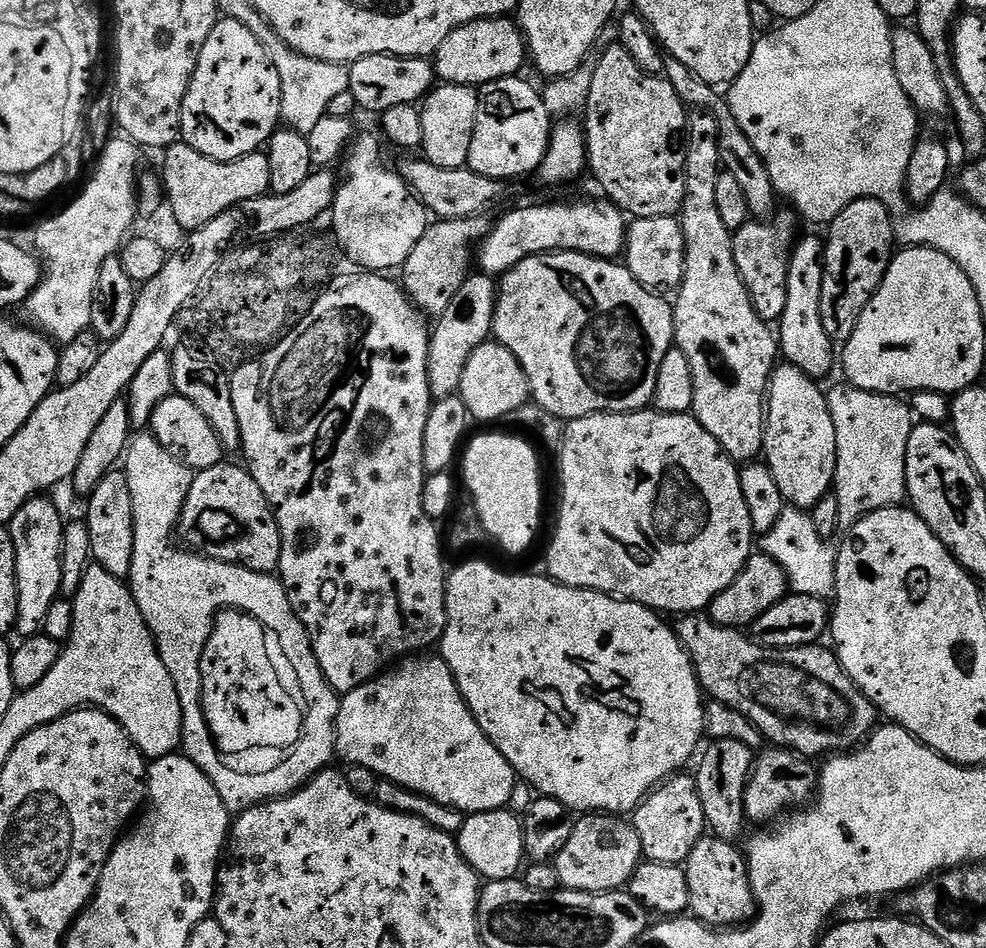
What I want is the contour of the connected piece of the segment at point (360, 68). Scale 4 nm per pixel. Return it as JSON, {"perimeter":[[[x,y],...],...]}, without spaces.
{"perimeter":[[[367,56],[348,68],[348,91],[354,94],[357,109],[382,114],[390,106],[406,106],[423,101],[436,80],[433,61],[418,56]]]}

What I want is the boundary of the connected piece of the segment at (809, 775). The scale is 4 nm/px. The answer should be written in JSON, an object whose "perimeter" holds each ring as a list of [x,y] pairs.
{"perimeter":[[[775,746],[763,749],[753,761],[744,795],[744,815],[749,821],[766,824],[775,821],[782,810],[805,805],[818,787],[818,770],[813,761],[800,753]]]}

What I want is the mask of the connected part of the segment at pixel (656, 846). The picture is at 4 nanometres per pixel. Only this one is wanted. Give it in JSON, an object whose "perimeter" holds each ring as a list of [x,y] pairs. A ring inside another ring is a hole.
{"perimeter":[[[677,774],[653,788],[631,813],[630,823],[638,830],[644,860],[683,865],[690,850],[694,850],[694,846],[698,846],[706,834],[708,819],[702,798],[698,798],[696,777],[692,774],[684,775]]]}

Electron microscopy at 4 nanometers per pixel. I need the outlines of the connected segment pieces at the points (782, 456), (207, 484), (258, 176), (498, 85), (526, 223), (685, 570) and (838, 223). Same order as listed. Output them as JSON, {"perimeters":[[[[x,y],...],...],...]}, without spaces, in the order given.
{"perimeters":[[[[787,362],[781,363],[776,371],[772,373],[772,380],[768,383],[768,398],[766,401],[766,415],[764,417],[764,450],[762,453],[763,459],[766,461],[768,468],[774,474],[774,482],[778,482],[778,490],[782,490],[785,501],[793,508],[803,508],[811,510],[818,502],[822,502],[822,498],[829,495],[833,491],[836,483],[836,448],[834,423],[830,416],[830,410],[827,406],[827,398],[825,389],[819,388],[817,381],[811,376],[807,376],[802,370],[798,370],[794,365]]],[[[222,462],[218,466],[210,466],[210,470],[202,470],[195,473],[192,478],[192,485],[186,494],[186,502],[182,506],[182,514],[180,515],[180,522],[178,525],[179,539],[184,539],[183,543],[189,549],[195,550],[203,555],[208,556],[212,560],[221,560],[227,564],[240,564],[244,568],[249,568],[255,572],[270,572],[275,573],[280,566],[280,555],[282,554],[282,542],[280,541],[280,531],[278,530],[278,522],[275,514],[272,513],[272,507],[268,505],[266,494],[262,494],[262,486],[258,486],[258,482],[254,482],[251,472],[247,467],[236,464],[228,464],[229,462]]],[[[177,142],[163,149],[164,174],[162,173],[163,195],[166,197],[166,208],[172,211],[176,224],[184,228],[185,233],[198,230],[210,222],[210,218],[218,218],[230,206],[238,206],[238,202],[246,202],[250,198],[258,198],[265,195],[270,189],[270,162],[263,151],[251,152],[249,156],[243,156],[230,162],[218,162],[198,154],[189,144]]],[[[519,75],[507,76],[479,89],[478,114],[474,122],[474,138],[470,142],[467,167],[491,180],[509,182],[508,180],[516,180],[519,176],[528,176],[531,172],[533,175],[539,169],[542,158],[546,156],[552,137],[554,120],[546,110],[541,93],[520,79]]],[[[576,200],[573,204],[532,204],[529,208],[516,208],[508,212],[500,221],[493,223],[488,235],[478,245],[479,271],[483,275],[499,278],[509,272],[518,262],[531,256],[540,256],[543,252],[581,252],[587,256],[616,258],[624,251],[624,233],[626,216],[611,200]]],[[[655,410],[592,412],[586,418],[567,421],[564,438],[558,445],[558,451],[560,451],[560,517],[556,520],[556,533],[552,536],[552,545],[548,548],[548,569],[546,569],[547,575],[551,579],[557,580],[558,583],[565,584],[571,588],[589,588],[595,592],[606,592],[610,596],[619,596],[622,600],[633,600],[639,604],[645,604],[647,608],[661,614],[669,614],[668,612],[676,612],[675,614],[700,614],[705,610],[711,609],[713,598],[718,594],[722,594],[722,590],[726,590],[726,586],[730,586],[730,582],[734,582],[734,578],[738,578],[738,574],[744,569],[746,562],[754,555],[754,548],[752,548],[754,533],[752,523],[750,522],[750,510],[746,510],[746,498],[742,498],[740,468],[737,461],[724,455],[723,450],[718,446],[718,442],[696,421],[695,416],[691,414],[666,414],[665,412]]],[[[862,198],[858,202],[850,202],[838,218],[827,225],[826,243],[824,245],[824,277],[822,278],[822,326],[826,326],[826,334],[833,345],[843,346],[850,334],[854,334],[854,326],[858,326],[858,318],[862,318],[862,310],[874,298],[886,270],[894,255],[894,217],[880,200]]]]}

